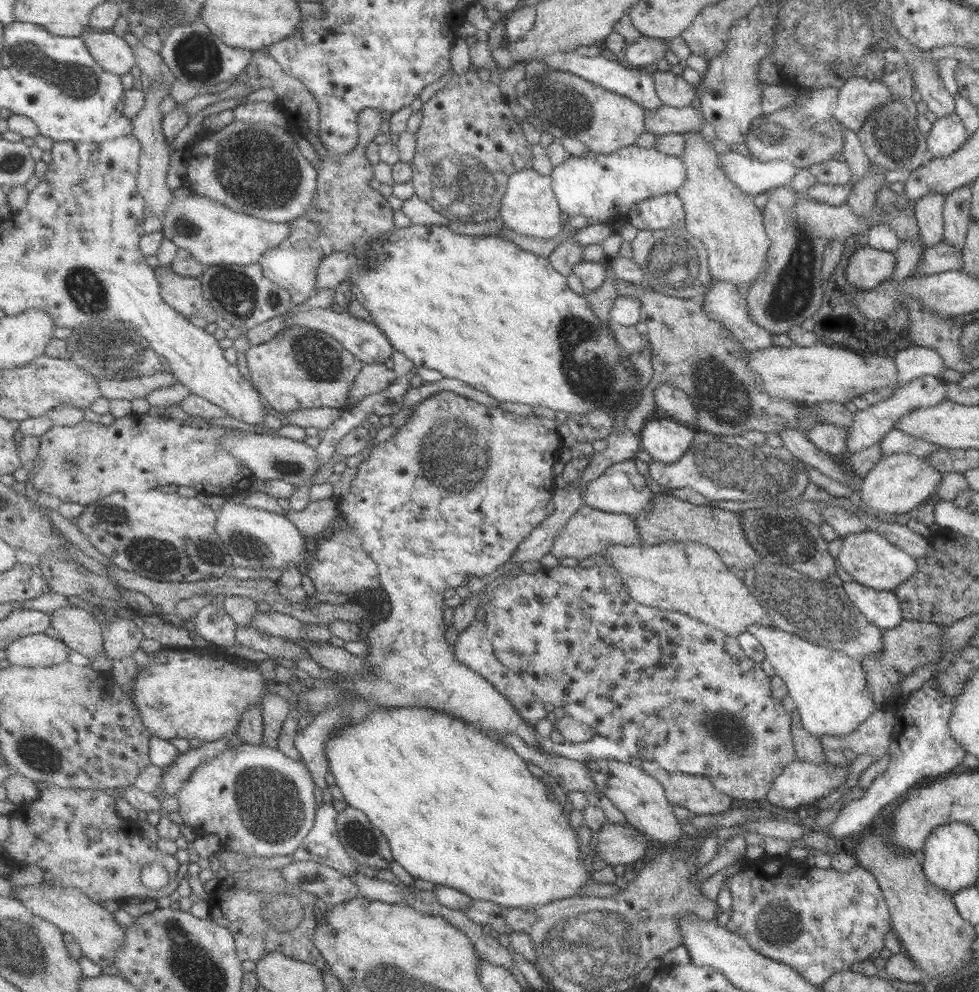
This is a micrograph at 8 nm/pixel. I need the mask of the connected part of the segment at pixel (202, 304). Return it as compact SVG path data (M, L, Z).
M159 264L156 272L162 285L162 297L167 304L182 312L183 316L200 316L209 323L225 324L223 314L205 298L200 278L180 276L172 265Z

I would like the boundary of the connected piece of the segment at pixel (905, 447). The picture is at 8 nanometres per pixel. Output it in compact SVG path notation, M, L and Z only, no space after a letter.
M893 429L887 431L880 440L881 456L895 453L912 454L913 456L925 456L930 452L935 452L941 446L931 444L920 438L913 438L900 430Z

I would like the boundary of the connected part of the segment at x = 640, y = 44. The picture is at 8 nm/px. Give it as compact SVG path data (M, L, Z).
M641 35L625 48L624 60L630 68L648 69L656 66L669 47L668 41Z

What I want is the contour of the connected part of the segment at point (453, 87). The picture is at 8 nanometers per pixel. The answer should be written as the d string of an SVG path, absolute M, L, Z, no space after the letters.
M469 66L462 76L453 75L443 88L439 89L432 97L422 104L420 108L422 119L416 132L416 146L413 158L410 160L412 167L412 182L414 194L435 210L439 210L437 202L431 200L431 192L425 192L425 182L429 184L433 166L443 156L451 154L469 154L479 160L491 178L495 180L493 200L489 202L489 218L501 221L498 213L500 198L506 189L507 179L514 172L529 169L532 166L532 146L527 143L521 130L521 123L511 113L506 105L506 99L499 92L497 86L491 85L489 80L484 82L477 77L479 68Z

